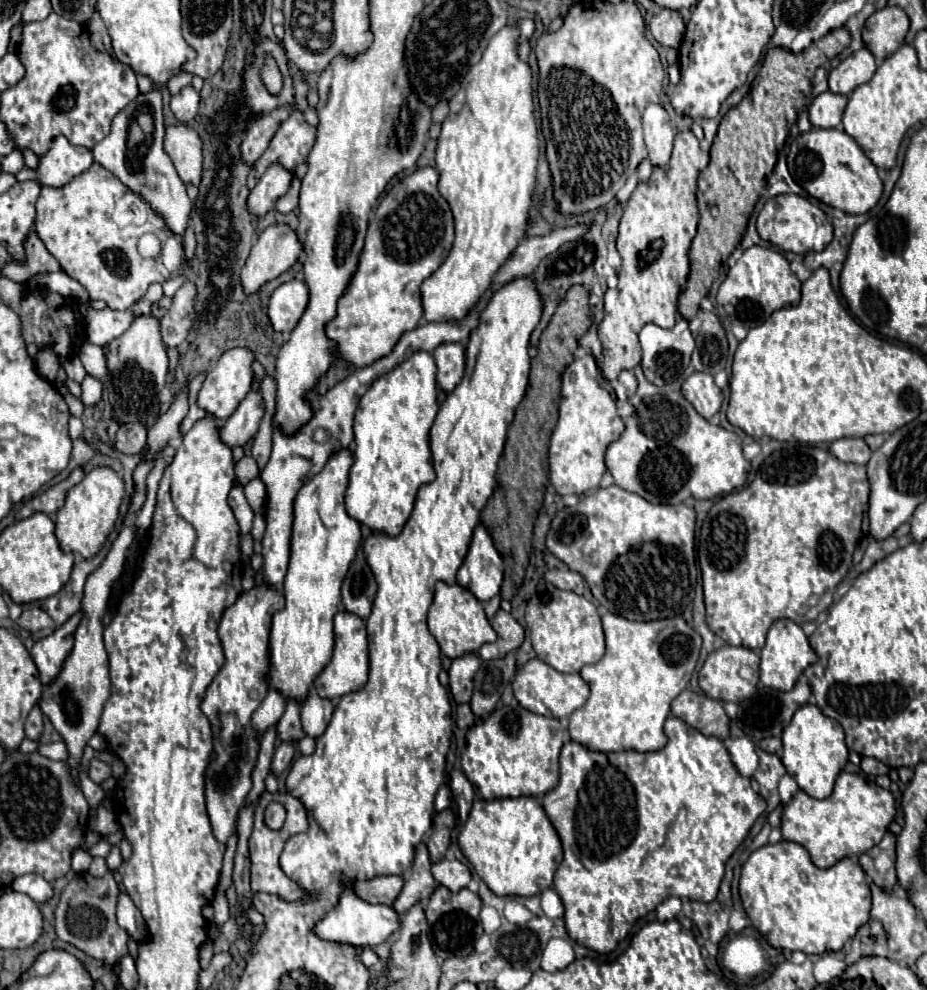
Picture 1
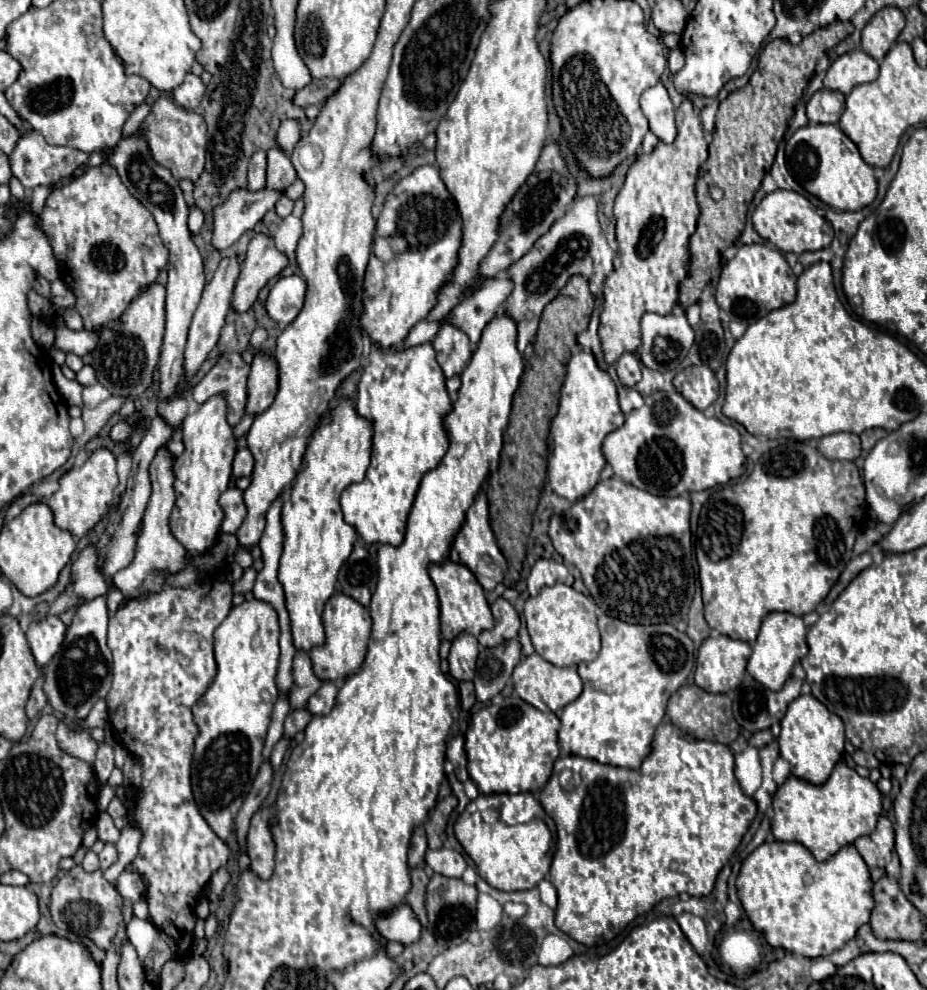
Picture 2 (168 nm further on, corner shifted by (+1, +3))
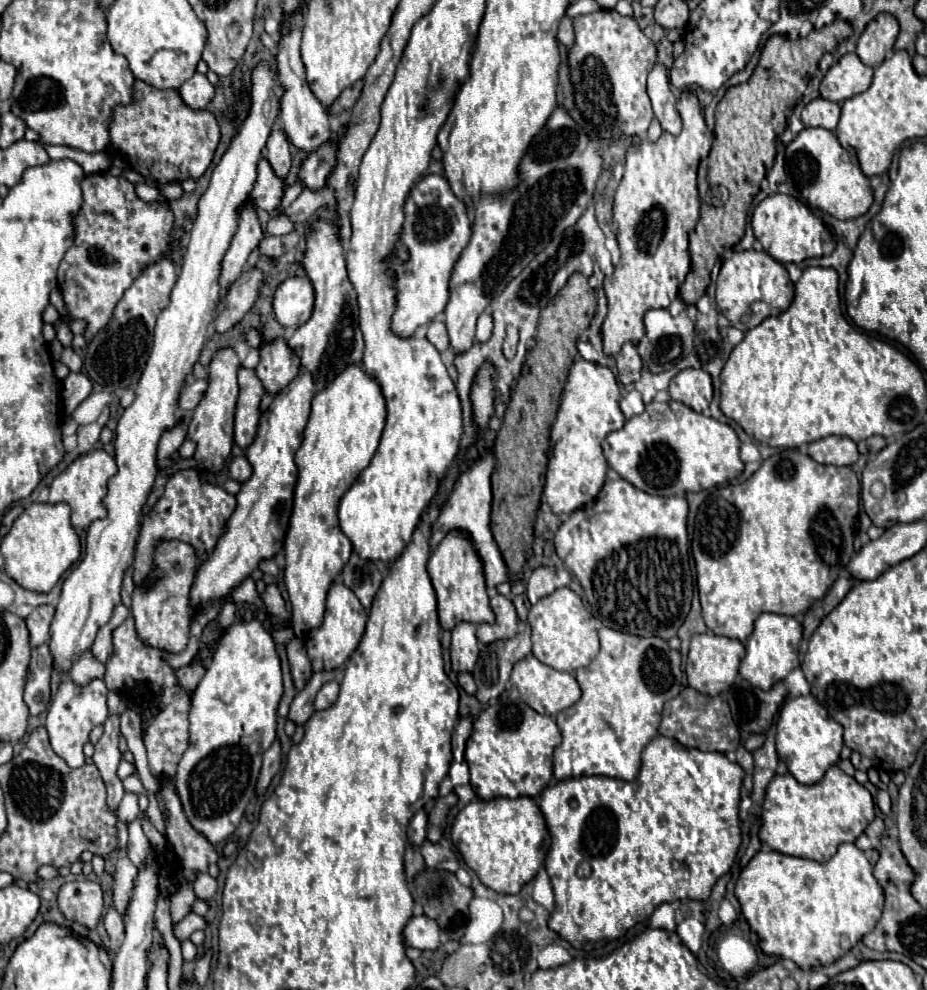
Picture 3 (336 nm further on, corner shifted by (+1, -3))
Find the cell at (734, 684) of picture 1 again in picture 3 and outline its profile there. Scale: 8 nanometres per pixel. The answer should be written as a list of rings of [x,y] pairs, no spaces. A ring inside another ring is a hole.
[[[711,632],[693,636],[687,666],[685,666],[689,686],[695,688],[697,692],[709,694],[709,696],[717,696],[725,690],[729,690],[739,674],[739,664],[743,660],[743,656],[745,656],[745,646],[739,640],[731,640],[731,638],[717,636],[717,634],[711,636]]]

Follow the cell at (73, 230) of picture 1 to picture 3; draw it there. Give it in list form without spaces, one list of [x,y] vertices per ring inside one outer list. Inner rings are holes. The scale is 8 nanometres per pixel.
[[[107,172],[87,174],[81,180],[81,192],[83,192],[83,204],[73,222],[75,240],[73,240],[73,246],[65,252],[61,266],[59,266],[59,290],[63,294],[63,300],[65,300],[71,316],[87,322],[83,336],[87,342],[91,342],[91,338],[101,328],[107,326],[119,300],[123,298],[127,288],[131,288],[131,284],[143,272],[143,268],[155,264],[157,260],[161,260],[165,256],[169,236],[173,230],[173,214],[171,214],[171,208],[165,204],[141,202],[135,196],[133,184],[127,178],[111,176]]]

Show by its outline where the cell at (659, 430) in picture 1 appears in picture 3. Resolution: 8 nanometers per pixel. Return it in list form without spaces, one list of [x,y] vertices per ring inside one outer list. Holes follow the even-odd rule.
[[[681,402],[647,404],[641,416],[633,416],[621,430],[607,434],[603,454],[609,466],[635,488],[651,496],[677,496],[681,492],[701,492],[731,482],[741,476],[739,438],[729,424],[705,418]]]

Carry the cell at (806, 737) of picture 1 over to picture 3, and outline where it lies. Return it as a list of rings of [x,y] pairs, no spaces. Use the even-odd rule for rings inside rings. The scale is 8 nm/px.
[[[809,694],[787,700],[777,720],[777,754],[801,784],[817,784],[829,766],[837,764],[843,748],[843,726],[829,718],[827,710]]]

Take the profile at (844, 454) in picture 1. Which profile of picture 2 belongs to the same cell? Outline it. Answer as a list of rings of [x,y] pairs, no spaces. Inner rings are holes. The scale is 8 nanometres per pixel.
[[[839,432],[823,436],[817,442],[817,450],[831,460],[855,460],[861,454],[861,442],[857,434]]]

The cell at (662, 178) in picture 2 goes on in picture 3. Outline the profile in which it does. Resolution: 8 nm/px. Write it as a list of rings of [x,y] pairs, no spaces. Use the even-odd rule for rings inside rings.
[[[685,90],[679,98],[679,114],[683,120],[683,130],[679,136],[671,136],[667,132],[661,134],[657,142],[643,140],[637,148],[627,152],[625,174],[615,192],[613,204],[613,230],[621,248],[621,262],[615,266],[615,272],[605,278],[603,288],[609,302],[607,318],[601,326],[603,352],[607,356],[615,356],[623,344],[639,340],[645,336],[643,314],[653,308],[669,308],[671,300],[677,296],[681,282],[689,272],[689,234],[693,232],[699,220],[699,194],[697,194],[697,166],[701,158],[708,156],[713,142],[713,134],[707,130],[705,120],[701,116],[699,100],[695,92]]]

